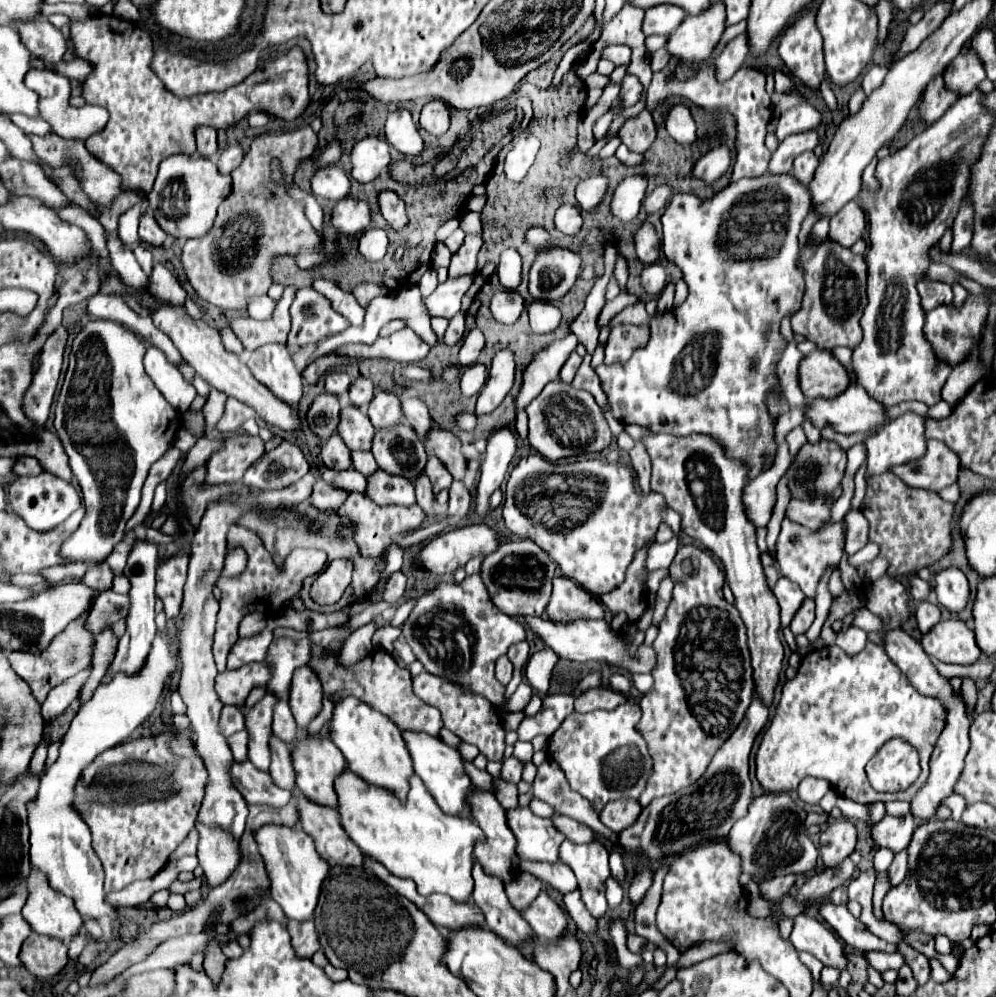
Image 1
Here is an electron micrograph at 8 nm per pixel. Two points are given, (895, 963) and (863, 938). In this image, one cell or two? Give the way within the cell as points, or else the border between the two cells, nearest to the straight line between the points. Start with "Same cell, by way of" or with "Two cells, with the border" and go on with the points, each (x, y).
Two cells, with the border (862, 952), (870, 950), (879, 950), (892, 953), (897, 951)

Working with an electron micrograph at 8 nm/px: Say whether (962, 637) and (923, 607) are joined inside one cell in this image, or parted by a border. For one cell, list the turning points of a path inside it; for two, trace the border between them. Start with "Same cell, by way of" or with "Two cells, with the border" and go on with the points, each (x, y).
Two cells, with the border (919, 636), (927, 634), (941, 619), (945, 617)

